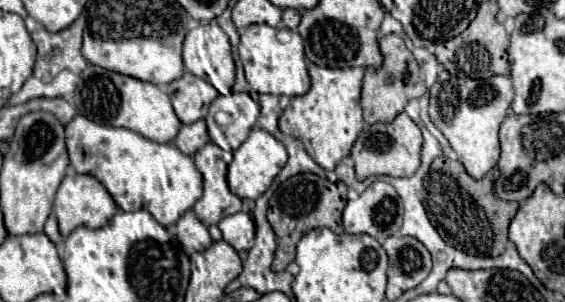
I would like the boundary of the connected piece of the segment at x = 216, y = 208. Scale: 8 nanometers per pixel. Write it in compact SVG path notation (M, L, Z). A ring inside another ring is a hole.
M206 143L194 155L194 163L204 177L204 195L192 207L196 217L208 227L216 225L222 217L234 215L240 211L242 201L230 193L226 183L228 163L222 159L222 149L214 143Z

